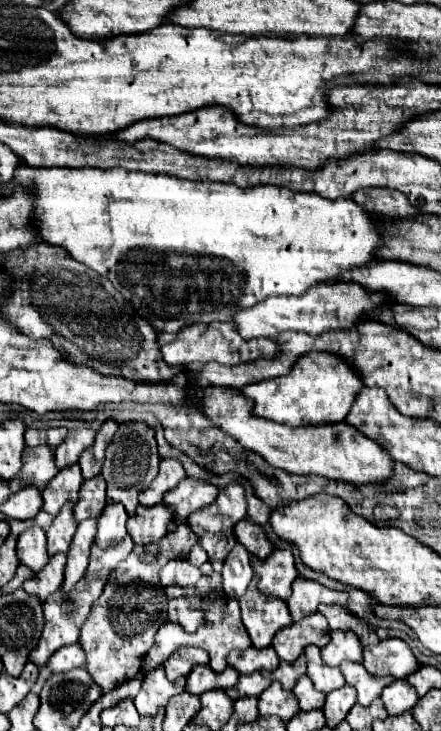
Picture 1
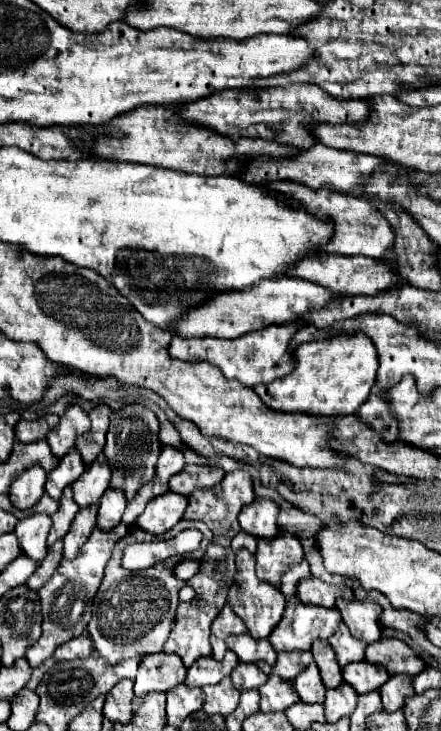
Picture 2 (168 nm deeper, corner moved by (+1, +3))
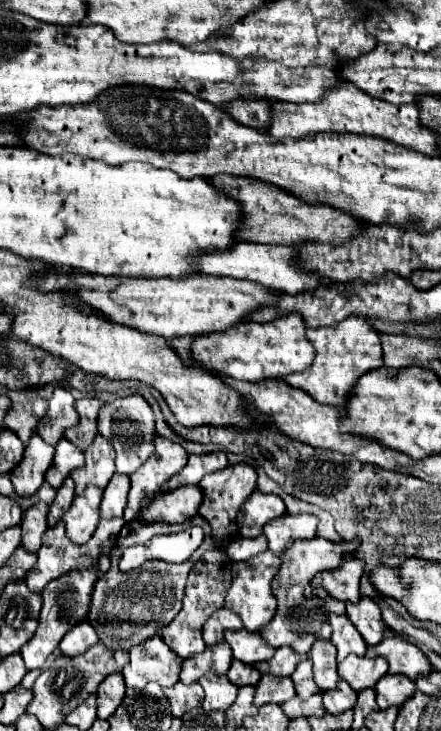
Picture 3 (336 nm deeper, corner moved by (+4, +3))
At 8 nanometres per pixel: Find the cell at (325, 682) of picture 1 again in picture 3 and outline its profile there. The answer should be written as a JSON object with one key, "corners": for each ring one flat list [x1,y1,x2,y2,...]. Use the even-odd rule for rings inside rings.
{"corners":[[318,641,310,651,314,663,314,681,322,691,334,689,338,683,336,671,336,651,332,641]]}

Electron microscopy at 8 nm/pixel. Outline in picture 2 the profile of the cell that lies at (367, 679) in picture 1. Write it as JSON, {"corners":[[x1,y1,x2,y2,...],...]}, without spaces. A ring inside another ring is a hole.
{"corners":[[359,661,343,667,343,679,353,685,357,693,369,693,379,689,389,679,389,673,381,665]]}

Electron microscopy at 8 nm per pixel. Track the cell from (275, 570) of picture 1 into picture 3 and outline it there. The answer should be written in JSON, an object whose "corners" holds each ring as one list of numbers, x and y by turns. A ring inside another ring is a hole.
{"corners":[[284,515,266,523,264,535,268,539,268,549,282,557,282,551,294,543,294,539,312,539,316,535,318,517,314,515]]}

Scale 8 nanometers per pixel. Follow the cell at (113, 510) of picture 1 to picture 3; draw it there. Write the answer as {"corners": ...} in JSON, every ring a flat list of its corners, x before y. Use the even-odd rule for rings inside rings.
{"corners":[[114,475,104,489,102,503,100,503,100,519,114,519,122,517,126,507,126,495,130,489,130,479,126,475]]}

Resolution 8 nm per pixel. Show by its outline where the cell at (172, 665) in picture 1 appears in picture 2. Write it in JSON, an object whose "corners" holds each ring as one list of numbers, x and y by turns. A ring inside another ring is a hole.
{"corners":[[209,545,205,555,201,557,199,571,189,579,189,585,195,589,195,599,189,603,179,603,177,607,177,619,173,623,173,631,163,647,165,653,177,653,185,667,191,667,199,657,205,657,211,653,209,647,209,629,221,607,225,605,227,593,229,593,229,583,233,583,235,575,235,555,229,547,221,545]]}

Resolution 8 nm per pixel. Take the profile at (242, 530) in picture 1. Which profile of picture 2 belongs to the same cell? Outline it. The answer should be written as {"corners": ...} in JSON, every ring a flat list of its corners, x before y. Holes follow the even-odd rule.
{"corners":[[255,497,251,505,245,505,238,515,238,522,245,533,263,539,273,539,277,535,277,515,279,505,269,497]]}

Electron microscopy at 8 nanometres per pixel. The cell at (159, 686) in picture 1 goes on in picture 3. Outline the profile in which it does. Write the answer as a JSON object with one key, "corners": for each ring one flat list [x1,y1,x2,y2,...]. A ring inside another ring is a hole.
{"corners":[[152,637,130,651,130,663,122,675,126,685,134,689,142,689,150,681,156,681,162,687,172,687,178,683,180,667,182,659,178,659,160,637]]}

